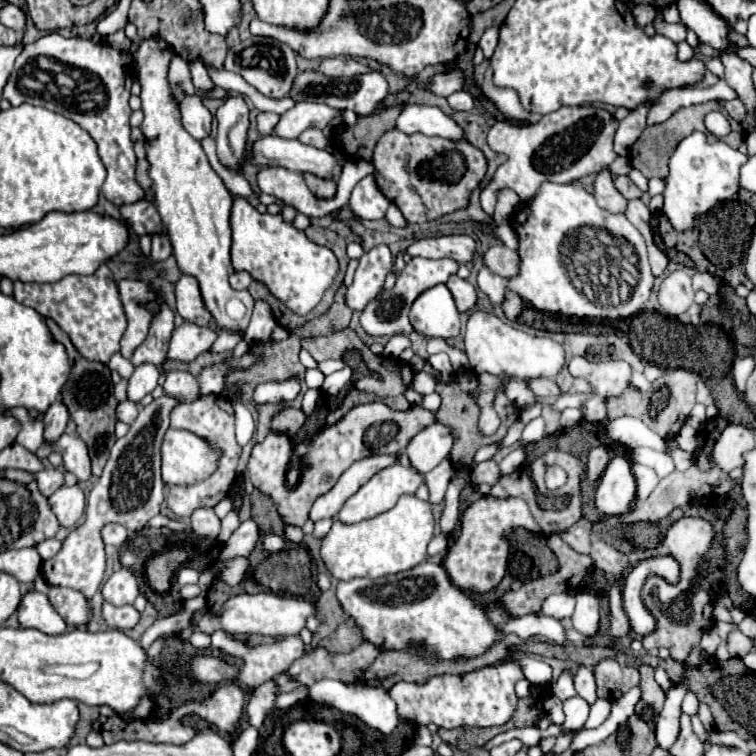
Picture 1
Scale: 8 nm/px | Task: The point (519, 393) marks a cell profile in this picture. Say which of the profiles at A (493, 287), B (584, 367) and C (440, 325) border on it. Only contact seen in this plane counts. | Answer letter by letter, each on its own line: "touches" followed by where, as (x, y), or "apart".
A: apart
B: apart
C: apart

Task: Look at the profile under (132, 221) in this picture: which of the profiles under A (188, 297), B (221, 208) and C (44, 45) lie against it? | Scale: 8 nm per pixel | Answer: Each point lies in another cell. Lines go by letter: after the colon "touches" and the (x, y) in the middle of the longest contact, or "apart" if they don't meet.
A: apart
B: touches (157, 210)
C: touches (134, 202)

